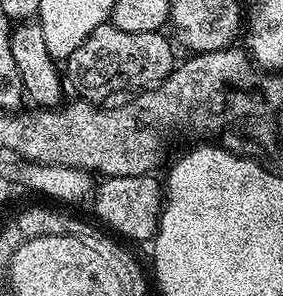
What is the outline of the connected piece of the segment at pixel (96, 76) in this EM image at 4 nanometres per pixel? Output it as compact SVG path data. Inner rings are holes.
M106 22L71 55L66 61L66 75L76 82L76 91L81 100L92 101L97 97L96 87L113 87L116 91L139 93L157 87L172 72L172 43L160 31L150 33L126 33Z

